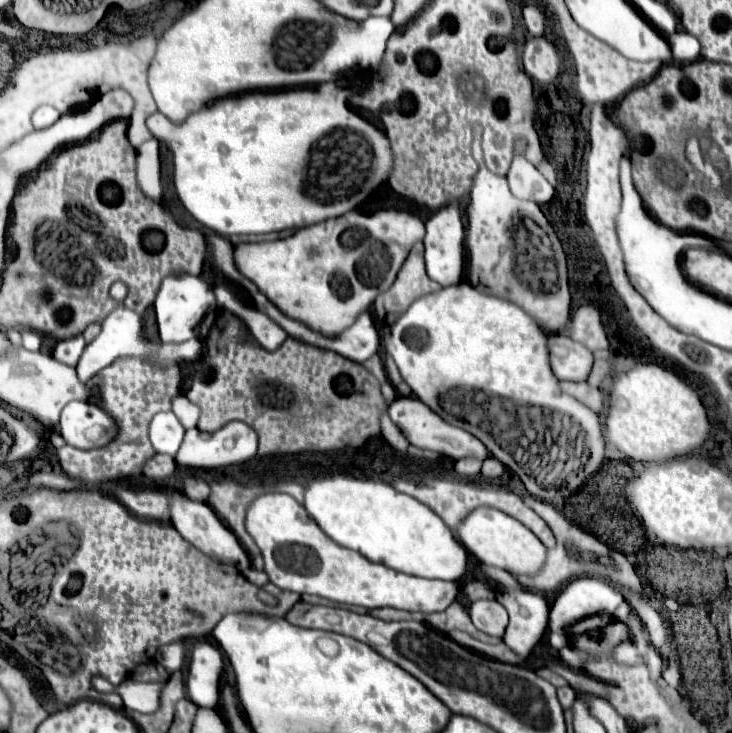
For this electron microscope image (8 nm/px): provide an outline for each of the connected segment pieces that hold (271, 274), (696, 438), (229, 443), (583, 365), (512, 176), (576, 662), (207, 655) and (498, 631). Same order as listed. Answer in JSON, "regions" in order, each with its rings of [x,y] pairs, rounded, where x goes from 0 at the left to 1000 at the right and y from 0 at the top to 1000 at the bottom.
{"regions":[[[[481,286],[464,297],[413,311],[388,327],[322,336],[320,352],[325,368],[352,387],[355,398],[361,398],[377,420],[388,423],[391,431],[440,456],[459,458],[459,453],[464,456],[475,447],[519,398],[533,393],[563,333],[577,325],[579,303],[560,289],[516,286],[511,292],[492,292]]],[[[872,497],[842,513],[831,538],[828,600],[863,628],[904,630],[940,622],[967,598],[970,578],[954,538],[899,497]]],[[[311,576],[295,589],[273,589],[270,584],[262,584],[254,587],[251,603],[240,619],[240,633],[260,638],[301,638],[314,633],[331,633],[350,619],[350,611],[352,611],[352,595],[333,576]]],[[[751,456],[749,480],[754,508],[762,513],[762,518],[795,521],[803,516],[811,488],[809,480],[798,475],[792,467],[784,467],[773,456]]],[[[702,213],[702,221],[694,235],[694,251],[702,267],[713,273],[727,273],[732,278],[743,278],[754,270],[754,251],[732,232],[730,224],[716,218],[714,213]]],[[[770,881],[768,887],[765,887],[765,895],[768,895],[768,900],[779,909],[779,911],[787,911],[787,914],[792,914],[795,911],[795,906],[798,906],[798,892],[792,895],[792,889],[784,889],[781,884],[776,884],[776,881]]],[[[265,873],[254,922],[254,947],[273,966],[292,966],[298,958],[298,928],[303,917],[303,892],[281,873]]],[[[650,819],[642,821],[639,838],[653,859],[669,868],[689,868],[689,859],[694,854],[694,838],[691,829],[678,819]]]]}

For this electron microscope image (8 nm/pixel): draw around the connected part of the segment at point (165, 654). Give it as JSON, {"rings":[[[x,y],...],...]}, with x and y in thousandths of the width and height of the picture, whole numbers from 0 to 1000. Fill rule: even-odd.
{"rings":[[[246,872],[238,876],[238,879],[221,881],[219,887],[213,889],[213,903],[219,903],[230,917],[245,914],[251,906],[255,884],[255,872]]]}

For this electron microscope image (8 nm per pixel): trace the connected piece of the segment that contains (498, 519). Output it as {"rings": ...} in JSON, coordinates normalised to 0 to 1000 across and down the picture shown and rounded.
{"rings":[[[667,690],[648,693],[626,715],[623,731],[626,731],[626,739],[656,767],[694,778],[697,783],[732,783],[740,775],[746,761],[746,745],[716,715]]]}

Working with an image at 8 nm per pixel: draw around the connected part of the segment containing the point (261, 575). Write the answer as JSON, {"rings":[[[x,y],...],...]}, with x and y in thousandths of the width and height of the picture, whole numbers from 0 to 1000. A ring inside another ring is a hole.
{"rings":[[[340,775],[333,780],[333,786],[346,797],[358,801],[367,794],[367,789],[361,779]]]}

